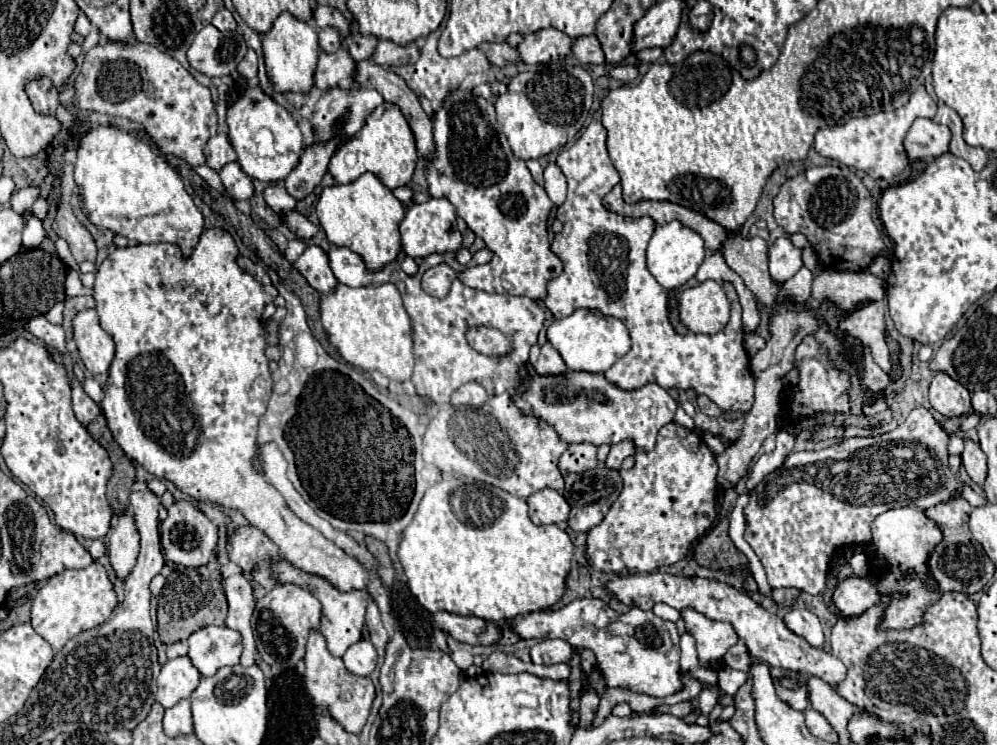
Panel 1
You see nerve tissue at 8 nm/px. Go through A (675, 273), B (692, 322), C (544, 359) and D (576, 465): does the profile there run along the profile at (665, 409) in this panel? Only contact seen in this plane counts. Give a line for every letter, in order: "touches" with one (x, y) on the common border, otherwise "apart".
A: apart
B: apart
C: touches (552, 375)
D: touches (583, 442)

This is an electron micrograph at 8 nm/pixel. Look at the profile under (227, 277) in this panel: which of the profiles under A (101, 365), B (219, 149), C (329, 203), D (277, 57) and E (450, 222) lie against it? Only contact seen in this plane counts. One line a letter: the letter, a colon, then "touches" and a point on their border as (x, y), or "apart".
A: touches (109, 337)
B: apart
C: apart
D: apart
E: apart

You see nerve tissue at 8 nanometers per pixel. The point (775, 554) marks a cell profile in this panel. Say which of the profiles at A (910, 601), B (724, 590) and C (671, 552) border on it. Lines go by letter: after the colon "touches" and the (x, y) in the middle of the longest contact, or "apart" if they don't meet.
A: touches (889, 510)
B: apart
C: apart

